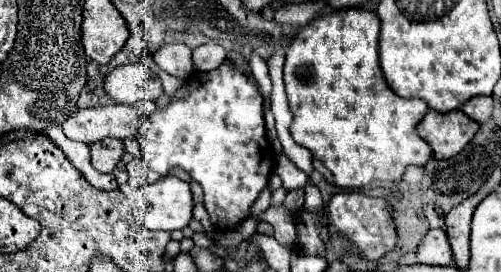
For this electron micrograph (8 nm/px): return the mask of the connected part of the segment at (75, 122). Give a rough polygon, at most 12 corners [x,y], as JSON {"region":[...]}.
{"region":[[134,105],[74,111],[64,135],[92,145],[134,137],[144,119]]}

